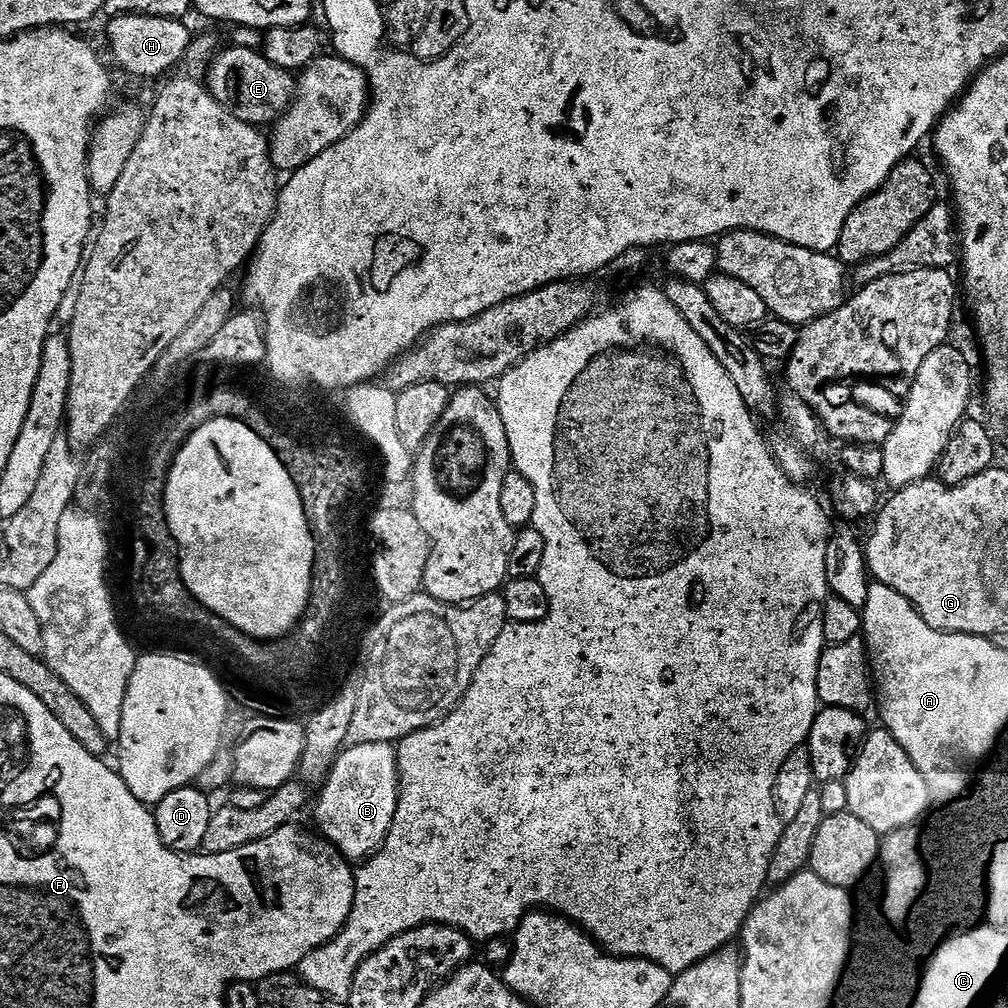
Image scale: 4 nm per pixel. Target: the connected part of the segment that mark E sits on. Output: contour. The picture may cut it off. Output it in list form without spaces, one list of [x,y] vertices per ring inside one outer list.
[[[233,46],[226,48],[225,52],[223,50],[217,51],[211,57],[212,69],[209,70],[208,77],[206,77],[208,91],[212,93],[213,98],[219,104],[226,104],[233,109],[236,117],[240,120],[245,120],[246,123],[253,126],[275,125],[276,121],[292,107],[296,94],[296,80],[293,73],[287,72],[284,68],[274,66],[265,58],[263,51],[255,48],[240,49]]]

